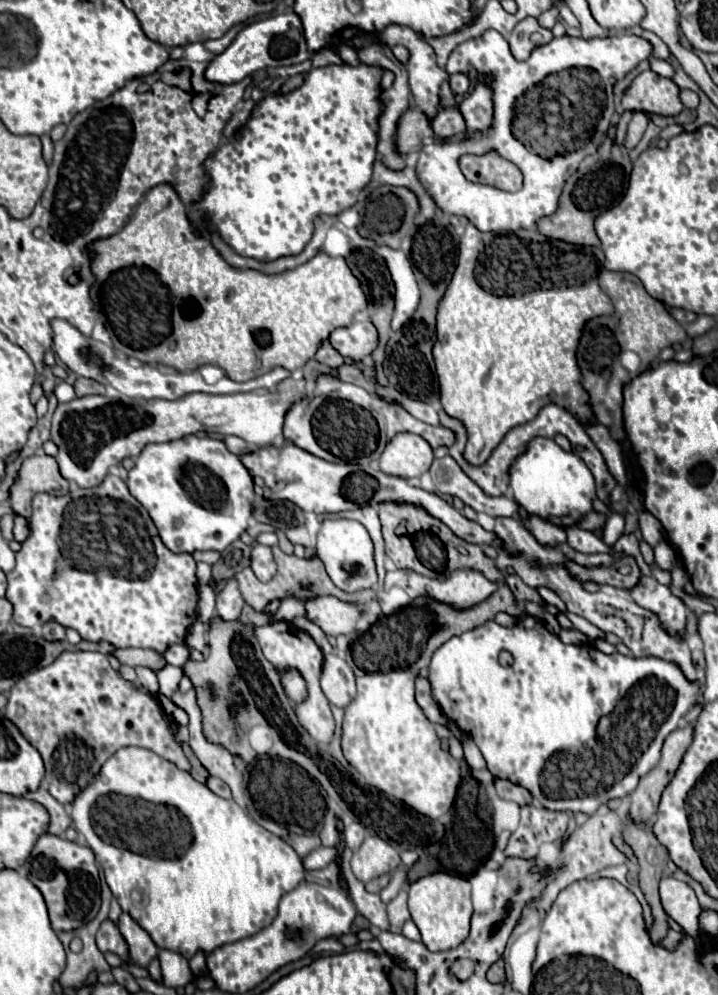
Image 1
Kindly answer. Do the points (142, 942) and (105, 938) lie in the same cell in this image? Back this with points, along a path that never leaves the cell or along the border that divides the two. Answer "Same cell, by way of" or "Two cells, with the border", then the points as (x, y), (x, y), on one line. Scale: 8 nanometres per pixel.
Two cells, with the border (117, 922), (120, 933), (122, 933), (126, 943), (130, 946), (130, 957), (133, 963)

